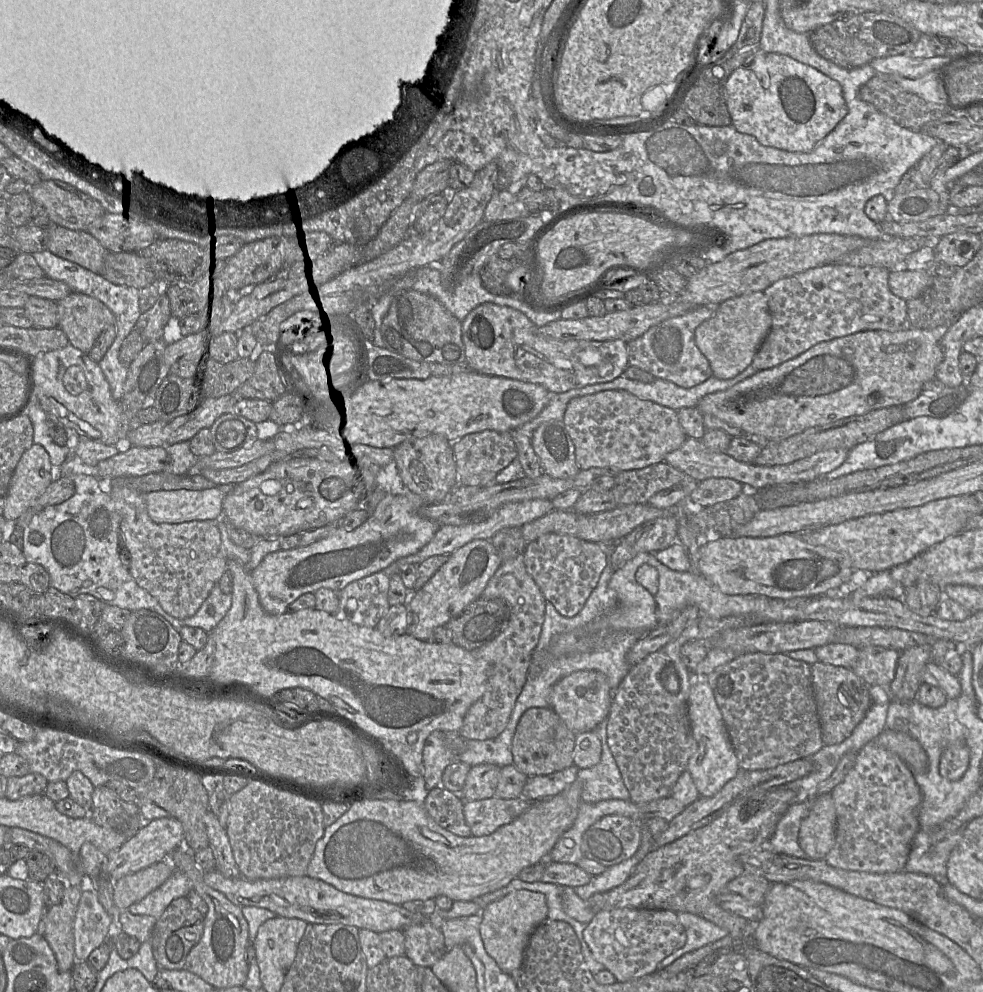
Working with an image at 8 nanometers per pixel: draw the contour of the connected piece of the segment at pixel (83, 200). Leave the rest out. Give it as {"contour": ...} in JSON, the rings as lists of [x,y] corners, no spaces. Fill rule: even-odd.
{"contour":[[[42,180],[28,191],[35,204],[45,207],[51,225],[86,231],[106,214],[99,202],[60,181]]]}

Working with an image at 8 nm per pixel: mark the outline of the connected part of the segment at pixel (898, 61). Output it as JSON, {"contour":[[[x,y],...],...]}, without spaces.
{"contour":[[[905,54],[873,59],[869,64],[878,74],[898,74],[909,79],[923,77],[927,73],[938,70],[951,56],[932,58],[912,58]]]}

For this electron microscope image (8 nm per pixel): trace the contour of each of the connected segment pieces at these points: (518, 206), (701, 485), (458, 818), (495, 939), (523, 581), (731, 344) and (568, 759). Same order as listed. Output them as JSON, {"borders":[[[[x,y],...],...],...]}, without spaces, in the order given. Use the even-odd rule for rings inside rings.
{"borders":[[[[498,188],[485,208],[483,220],[512,220],[529,214],[516,194],[510,193],[506,188]]],[[[709,478],[698,482],[688,499],[691,503],[711,507],[715,504],[728,504],[745,489],[744,485],[734,479]]],[[[441,785],[425,794],[424,806],[429,816],[442,828],[460,836],[471,836],[471,830],[464,816],[465,800]]],[[[516,890],[485,906],[480,914],[480,934],[485,950],[504,973],[512,975],[522,964],[532,932],[548,918],[546,897],[539,892]]],[[[524,554],[503,562],[489,580],[480,598],[502,599],[510,608],[506,629],[486,645],[472,650],[488,665],[484,694],[467,711],[459,733],[465,739],[486,740],[500,735],[506,728],[514,705],[528,679],[534,651],[539,642],[546,599],[526,570]]],[[[752,292],[716,306],[712,317],[695,329],[695,343],[708,360],[713,376],[722,380],[731,379],[752,364],[771,326],[772,317],[765,293]]],[[[530,708],[524,712],[516,728],[512,742],[513,763],[528,777],[564,770],[574,765],[576,736],[551,708]]]]}

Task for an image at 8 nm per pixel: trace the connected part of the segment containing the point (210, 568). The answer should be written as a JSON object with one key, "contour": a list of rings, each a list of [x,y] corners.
{"contour":[[[108,481],[106,487],[121,515],[121,532],[125,547],[130,554],[129,572],[134,580],[156,598],[161,607],[171,616],[177,619],[193,616],[227,570],[228,559],[216,520],[156,523],[148,514],[144,494],[124,485],[112,485],[112,481]]]}

